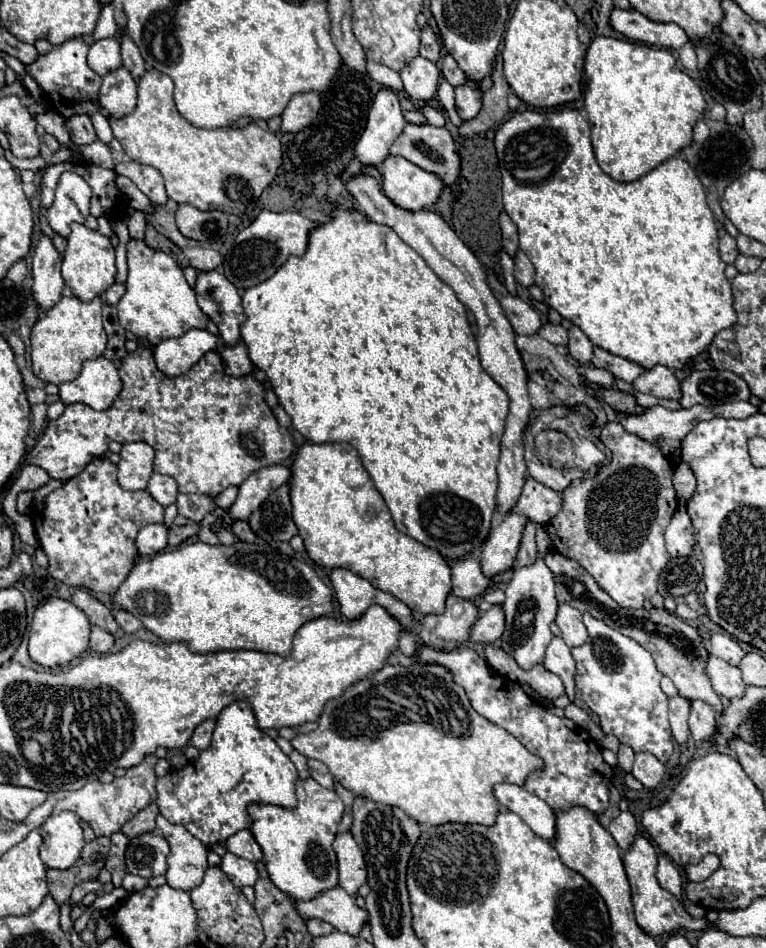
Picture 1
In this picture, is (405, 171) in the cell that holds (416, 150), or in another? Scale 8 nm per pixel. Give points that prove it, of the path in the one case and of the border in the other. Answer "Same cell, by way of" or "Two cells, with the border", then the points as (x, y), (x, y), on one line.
Two cells, with the border (391, 154), (404, 157), (406, 161), (414, 163), (420, 169), (434, 173), (442, 181), (443, 188)

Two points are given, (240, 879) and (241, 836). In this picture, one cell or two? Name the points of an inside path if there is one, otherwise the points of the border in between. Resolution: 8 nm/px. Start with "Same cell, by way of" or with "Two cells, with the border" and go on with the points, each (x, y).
Two cells, with the border (228, 852), (233, 853), (238, 857), (242, 857), (242, 859), (247, 859), (248, 861), (253, 861), (258, 864)

